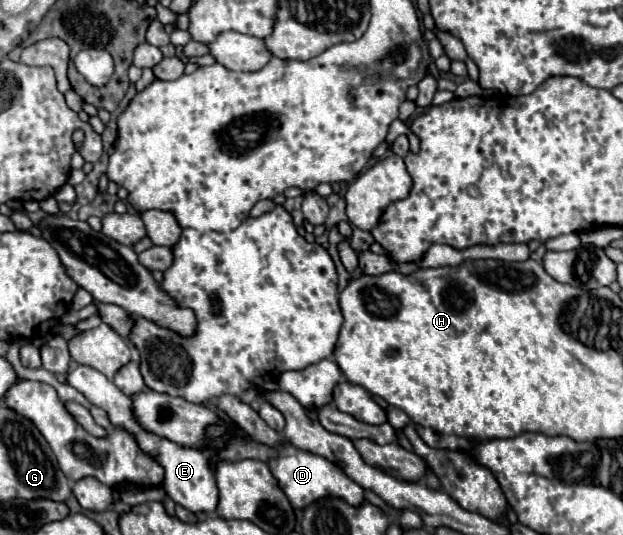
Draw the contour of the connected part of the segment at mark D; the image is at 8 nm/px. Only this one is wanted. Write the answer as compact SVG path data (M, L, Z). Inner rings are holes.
M292 451L292 453L282 453L276 459L268 461L272 475L276 475L282 491L288 495L290 503L294 507L306 507L308 503L314 503L316 499L322 497L338 497L344 499L346 503L350 503L352 507L360 507L362 503L366 503L364 499L364 489L352 481L342 469L340 465L320 457L320 455L312 455L308 451Z

